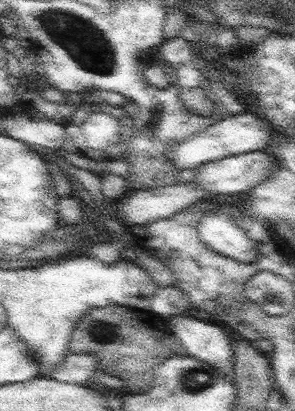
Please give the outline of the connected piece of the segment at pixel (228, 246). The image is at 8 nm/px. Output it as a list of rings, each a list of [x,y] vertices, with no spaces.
[[[207,212],[198,224],[198,235],[216,252],[240,262],[256,260],[257,242],[227,212]]]

